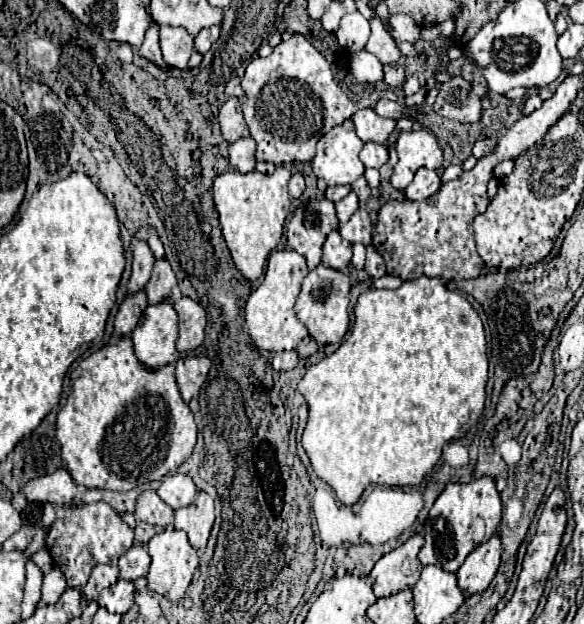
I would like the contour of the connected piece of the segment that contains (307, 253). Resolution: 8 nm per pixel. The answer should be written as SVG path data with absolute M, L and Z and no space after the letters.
M327 199L305 201L297 207L287 225L287 243L293 251L307 259L307 267L315 269L321 263L321 247L327 233L339 227L335 207Z

